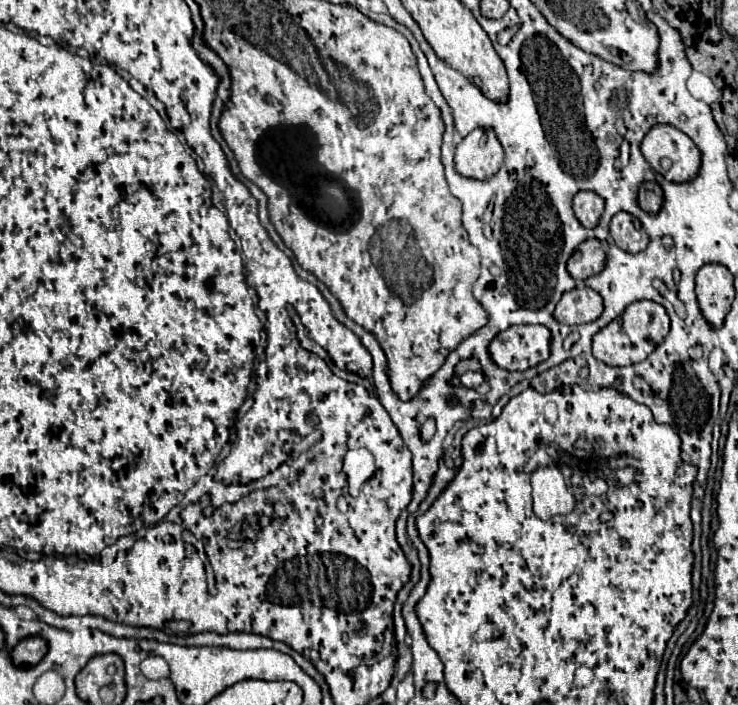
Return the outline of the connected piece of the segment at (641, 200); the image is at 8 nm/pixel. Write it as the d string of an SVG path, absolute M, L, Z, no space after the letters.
M644 182L640 186L640 192L638 192L638 204L644 212L648 214L656 214L660 210L664 202L664 194L662 194L662 188L656 184L656 182Z

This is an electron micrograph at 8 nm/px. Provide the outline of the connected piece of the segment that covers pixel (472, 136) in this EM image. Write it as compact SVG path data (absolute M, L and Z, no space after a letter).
M486 128L472 130L456 146L456 170L468 178L488 178L496 174L504 160L504 148L496 134Z

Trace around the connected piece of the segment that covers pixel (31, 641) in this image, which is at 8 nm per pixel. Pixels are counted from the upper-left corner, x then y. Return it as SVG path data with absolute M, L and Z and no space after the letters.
M30 636L30 638L24 638L12 650L12 662L16 666L34 666L44 658L46 652L48 652L46 640L40 638L40 636Z

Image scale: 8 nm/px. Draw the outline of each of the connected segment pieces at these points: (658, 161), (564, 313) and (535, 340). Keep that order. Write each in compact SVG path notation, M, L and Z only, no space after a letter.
M654 126L644 136L640 150L646 162L670 182L690 182L700 172L702 154L698 146L674 126Z
M574 288L562 296L554 310L560 324L588 324L604 312L602 296L592 288Z
M510 326L490 342L490 356L504 370L524 372L548 360L550 342L546 326Z

